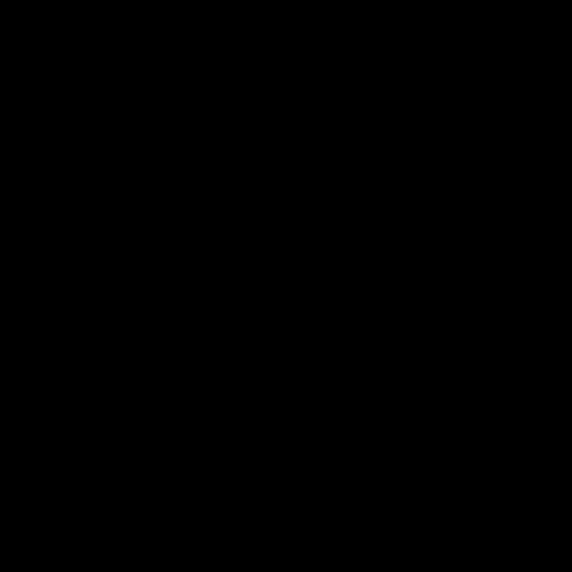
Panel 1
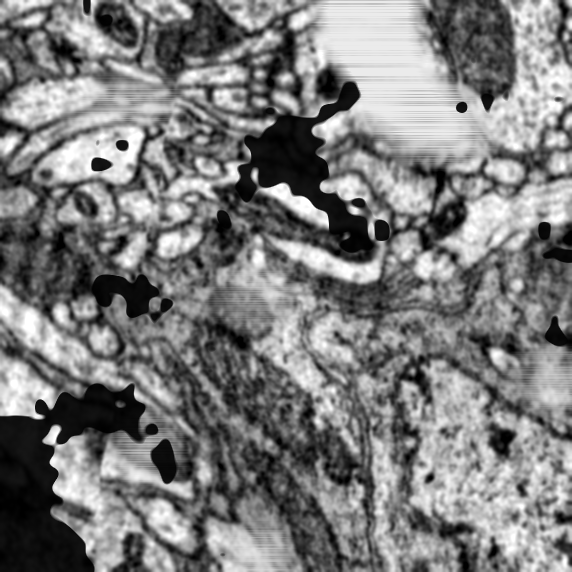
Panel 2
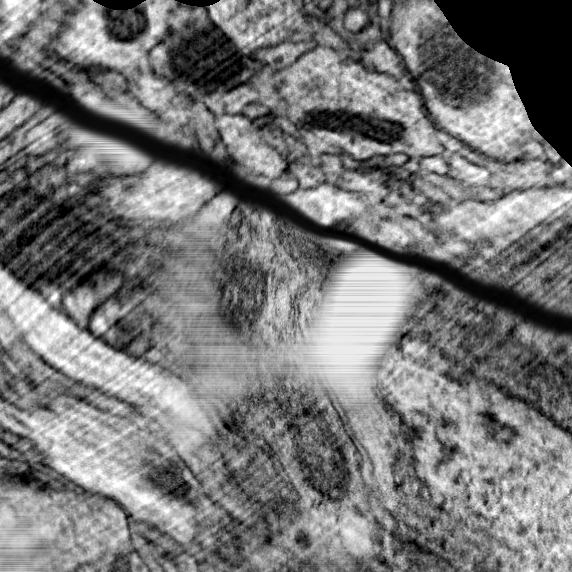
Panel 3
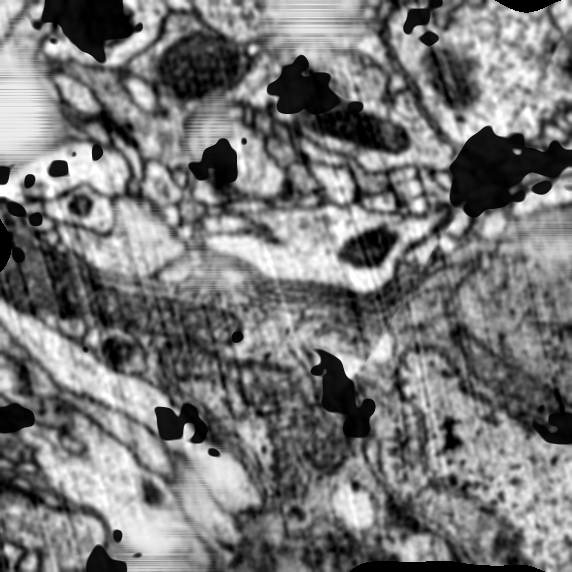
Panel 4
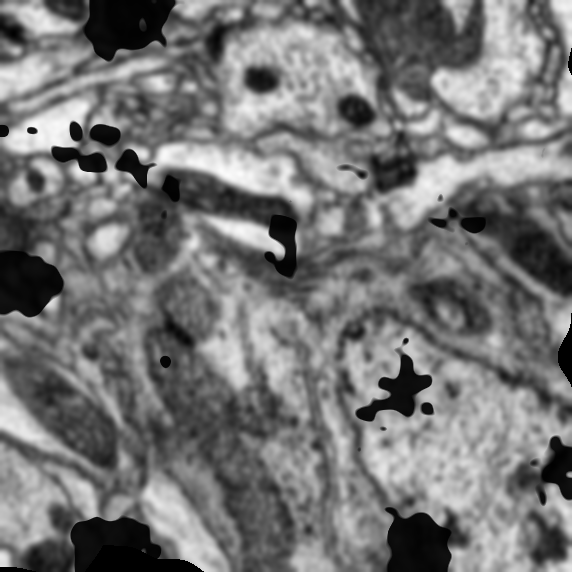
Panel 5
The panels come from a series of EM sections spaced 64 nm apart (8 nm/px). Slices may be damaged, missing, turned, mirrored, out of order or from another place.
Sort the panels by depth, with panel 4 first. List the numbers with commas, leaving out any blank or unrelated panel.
4, 3, 2, 5

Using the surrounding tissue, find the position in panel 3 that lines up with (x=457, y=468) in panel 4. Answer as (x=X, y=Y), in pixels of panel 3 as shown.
(x=457, y=479)

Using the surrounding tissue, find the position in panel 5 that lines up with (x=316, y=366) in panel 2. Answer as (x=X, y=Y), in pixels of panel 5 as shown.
(x=250, y=362)

